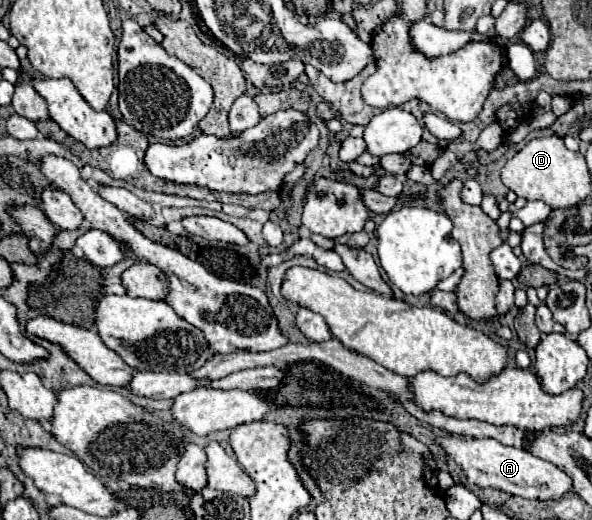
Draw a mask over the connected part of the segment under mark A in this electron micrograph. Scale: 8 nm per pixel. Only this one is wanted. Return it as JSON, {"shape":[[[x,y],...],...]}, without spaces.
{"shape":[[[456,434],[436,436],[434,442],[462,468],[470,486],[476,488],[498,488],[510,496],[522,496],[528,500],[560,500],[572,490],[572,480],[552,462],[534,458],[528,450],[504,446],[494,438],[464,438]]]}

